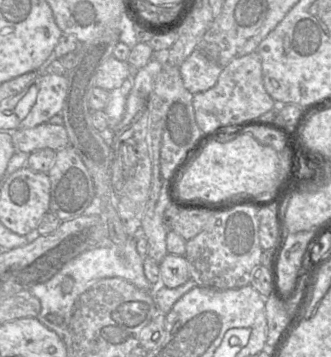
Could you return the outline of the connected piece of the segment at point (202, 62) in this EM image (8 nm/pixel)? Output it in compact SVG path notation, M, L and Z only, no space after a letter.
M195 49L179 67L185 88L193 95L212 88L222 72L222 67Z

